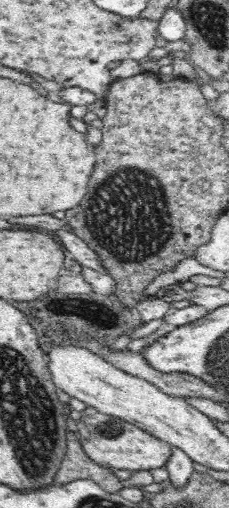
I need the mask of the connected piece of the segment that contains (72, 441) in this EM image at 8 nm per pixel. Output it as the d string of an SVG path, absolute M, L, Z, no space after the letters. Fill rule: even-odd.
M68 431L66 444L65 458L61 460L55 474L56 484L69 484L73 480L85 479L95 481L104 489L123 488L123 482L113 474L112 469L97 464L87 456L77 434Z

